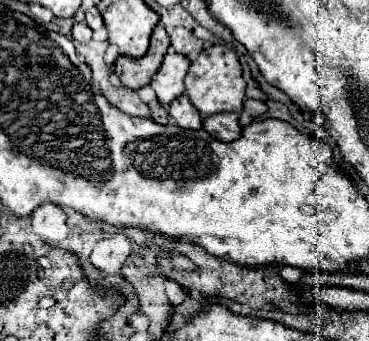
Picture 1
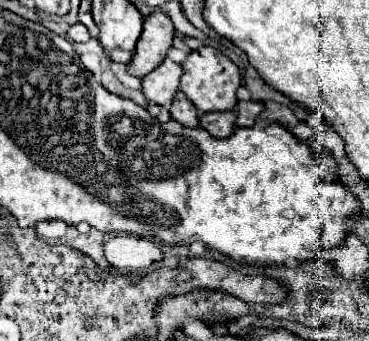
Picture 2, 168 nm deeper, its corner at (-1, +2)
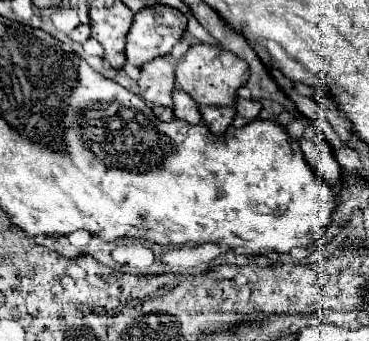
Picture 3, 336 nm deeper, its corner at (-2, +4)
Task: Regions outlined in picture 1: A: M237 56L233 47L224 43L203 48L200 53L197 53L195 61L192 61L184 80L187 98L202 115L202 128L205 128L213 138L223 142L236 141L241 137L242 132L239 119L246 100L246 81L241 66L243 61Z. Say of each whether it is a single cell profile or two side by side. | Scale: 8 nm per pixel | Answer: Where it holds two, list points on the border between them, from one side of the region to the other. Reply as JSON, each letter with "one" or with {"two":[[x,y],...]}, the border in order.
{"A":{"two":[[239,114],[233,111],[224,111],[215,112],[203,118]]}}

